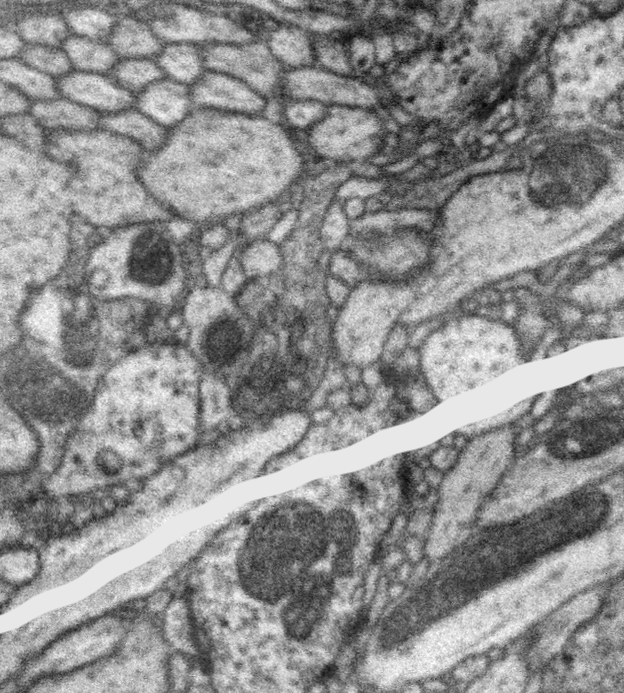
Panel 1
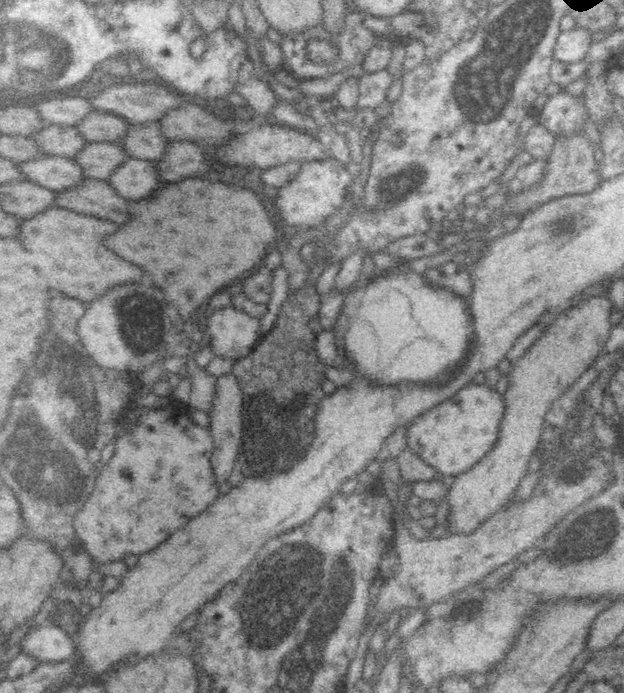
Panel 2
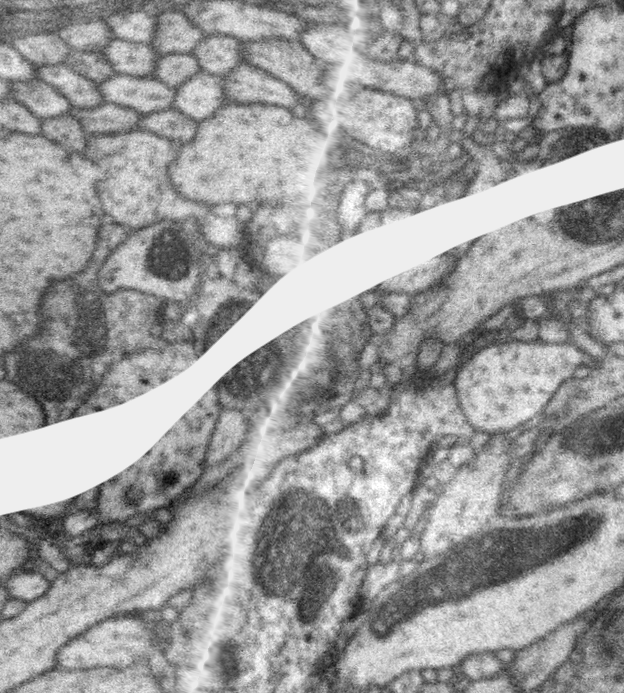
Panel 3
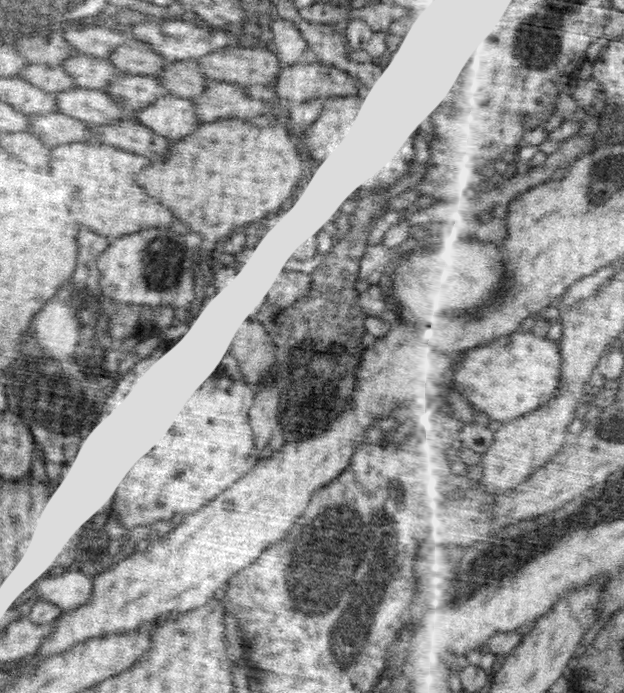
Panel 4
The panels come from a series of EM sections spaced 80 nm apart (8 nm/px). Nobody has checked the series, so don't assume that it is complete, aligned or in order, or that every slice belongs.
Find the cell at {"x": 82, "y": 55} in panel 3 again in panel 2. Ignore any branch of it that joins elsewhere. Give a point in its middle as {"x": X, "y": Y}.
{"x": 19, "y": 150}

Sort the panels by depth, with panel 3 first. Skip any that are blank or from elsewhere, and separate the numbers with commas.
3, 1, 4, 2

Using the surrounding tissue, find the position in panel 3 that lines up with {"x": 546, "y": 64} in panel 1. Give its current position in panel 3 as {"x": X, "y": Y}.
{"x": 568, "y": 49}

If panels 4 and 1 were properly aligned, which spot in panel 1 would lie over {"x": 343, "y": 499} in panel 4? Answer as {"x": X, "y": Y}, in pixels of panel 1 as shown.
{"x": 307, "y": 494}

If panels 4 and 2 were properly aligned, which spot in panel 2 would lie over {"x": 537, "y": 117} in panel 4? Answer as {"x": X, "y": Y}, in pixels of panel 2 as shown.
{"x": 481, "y": 167}

